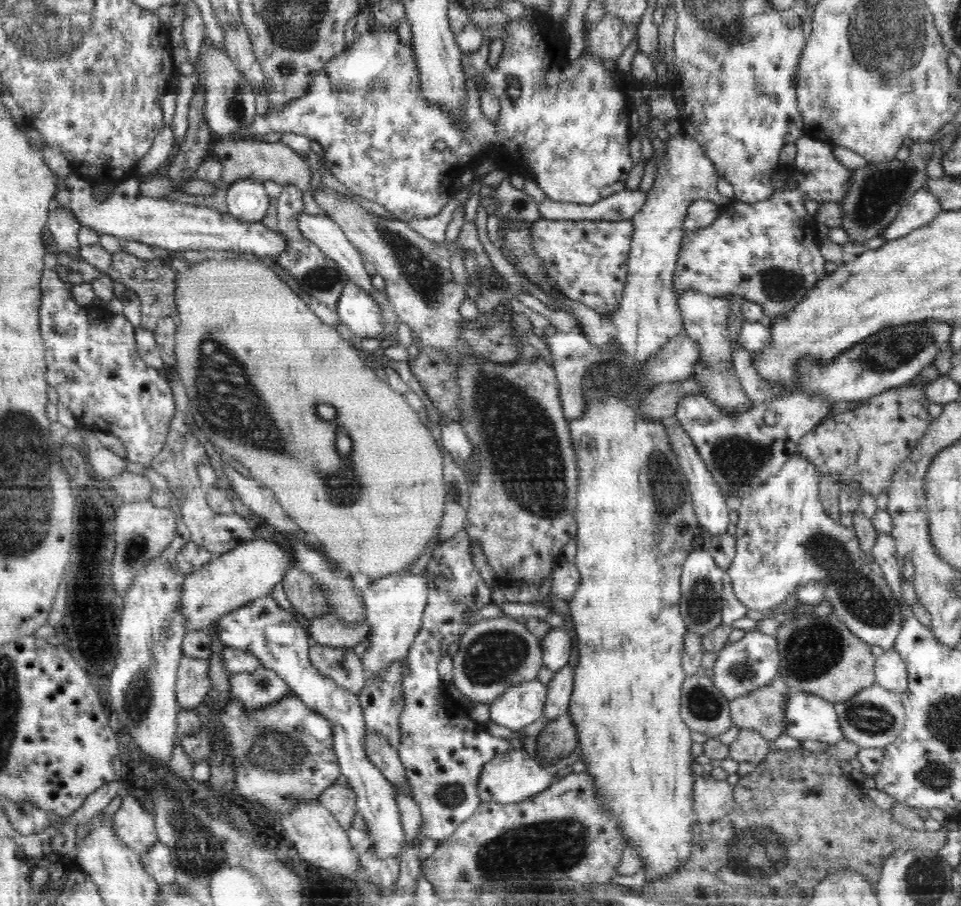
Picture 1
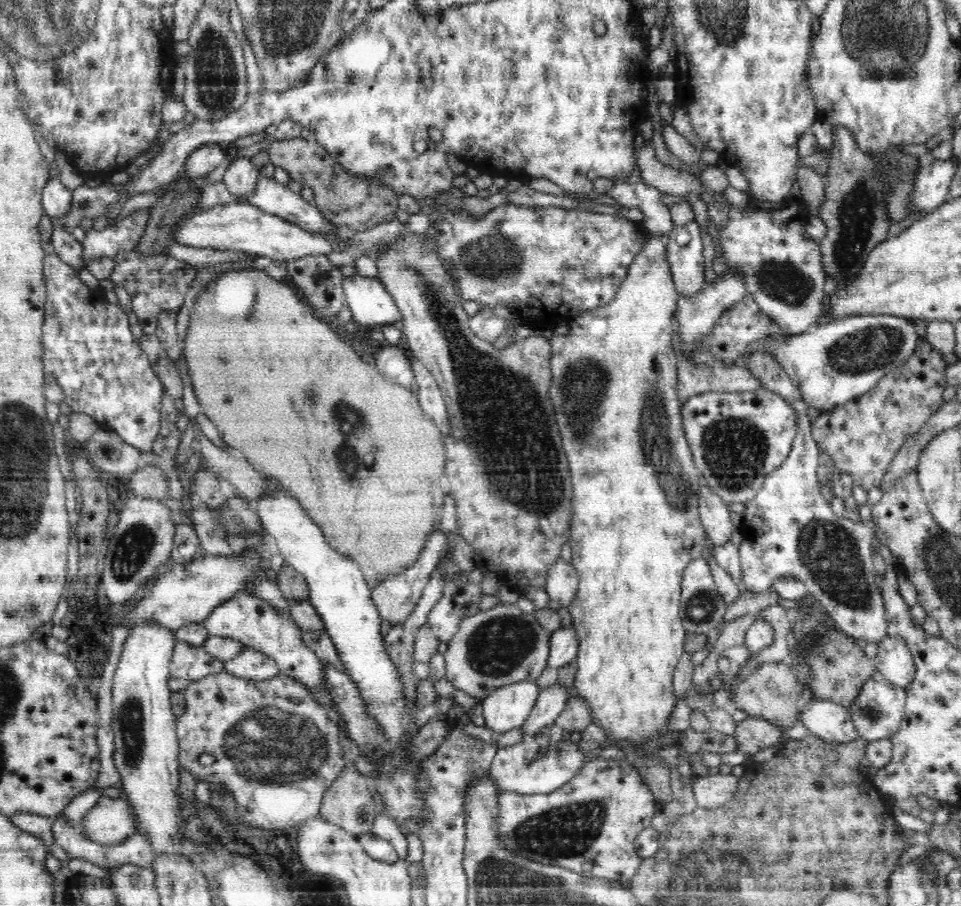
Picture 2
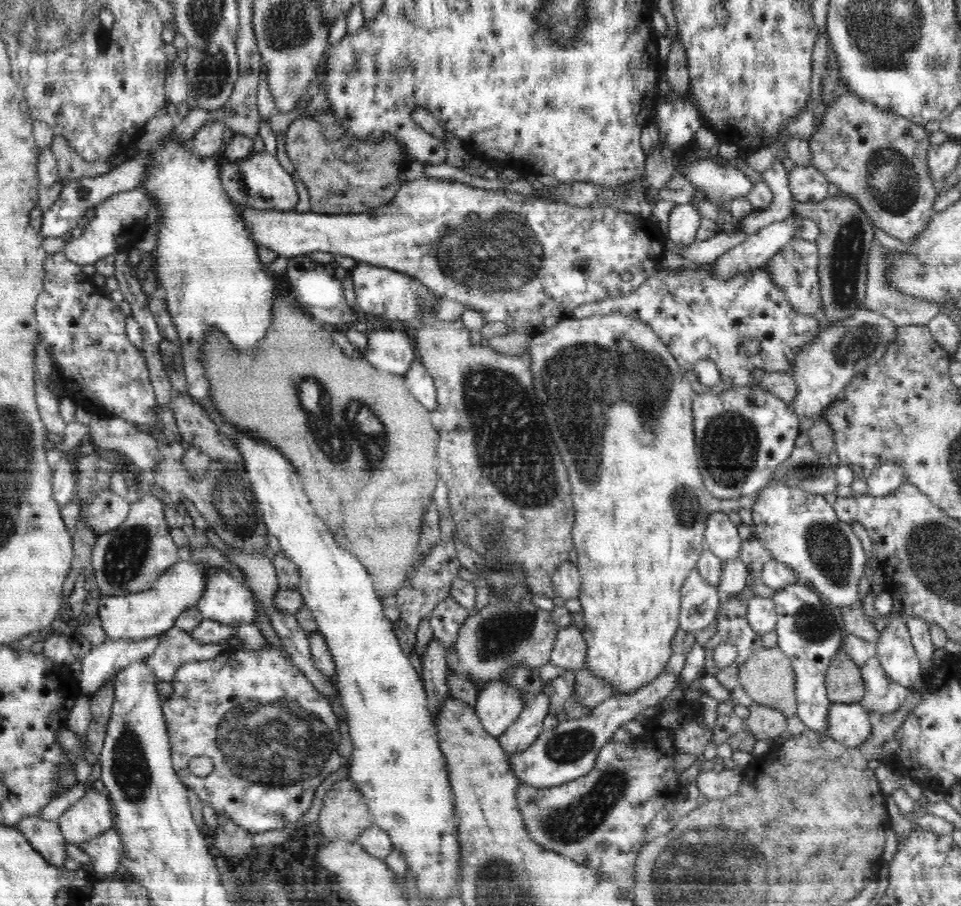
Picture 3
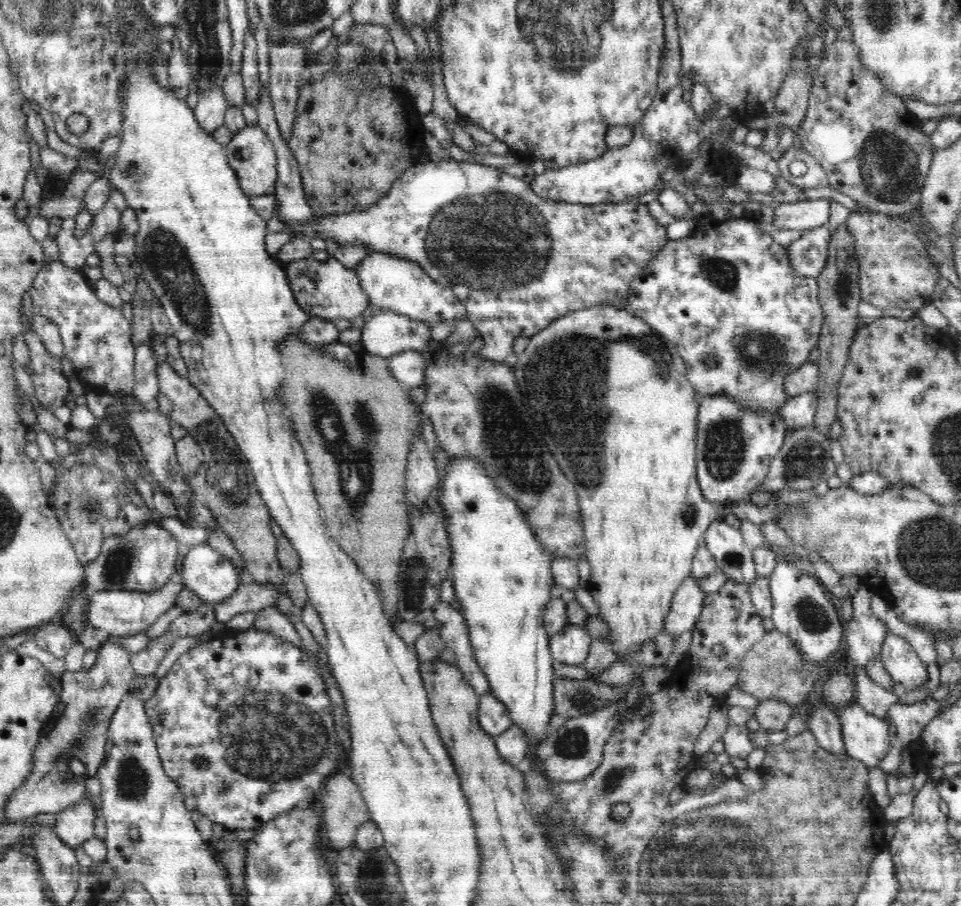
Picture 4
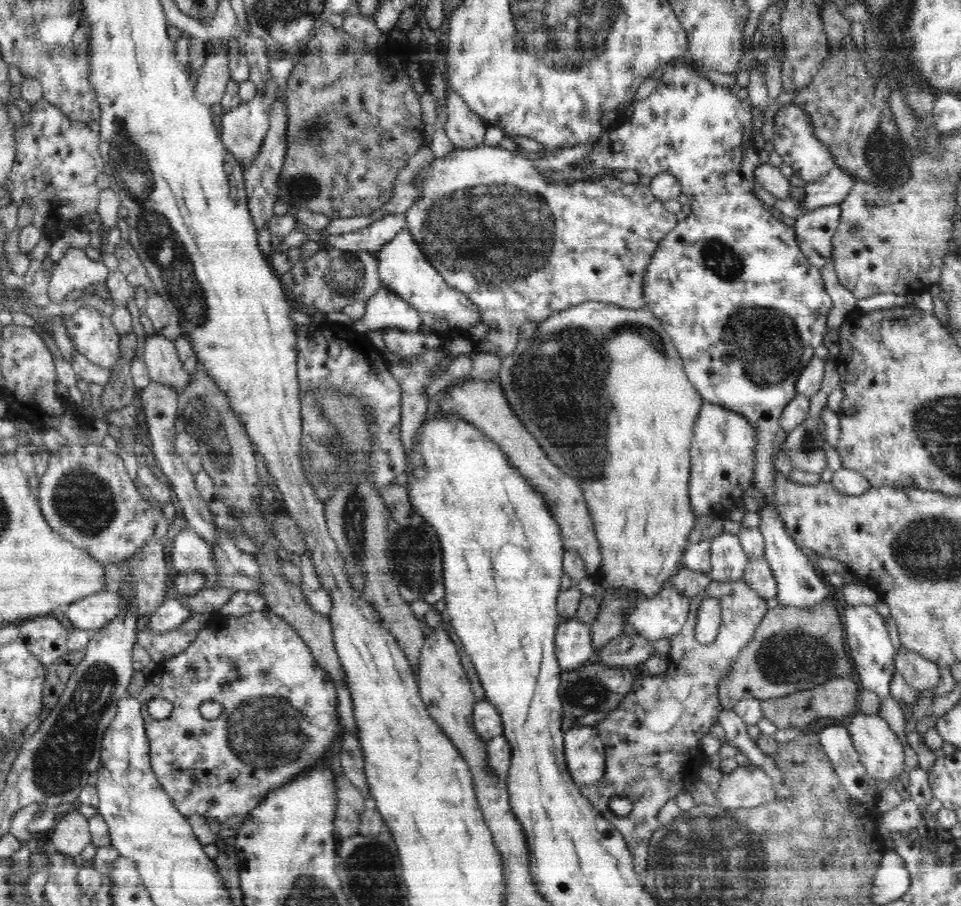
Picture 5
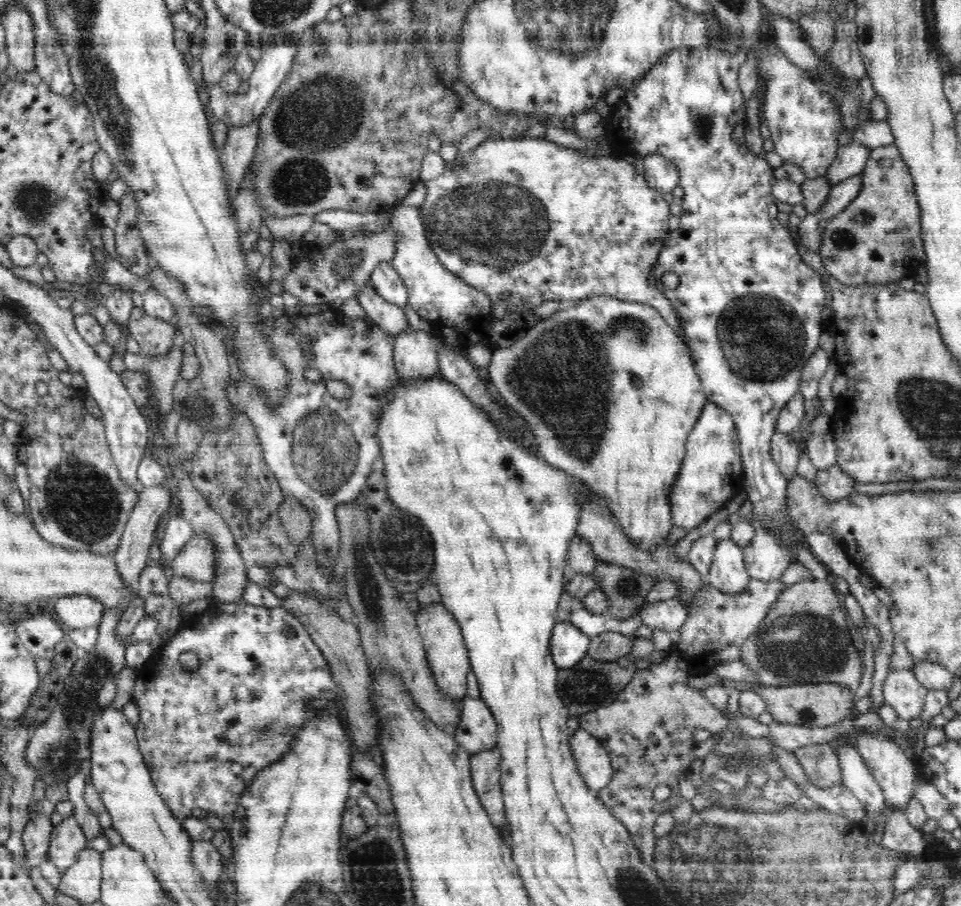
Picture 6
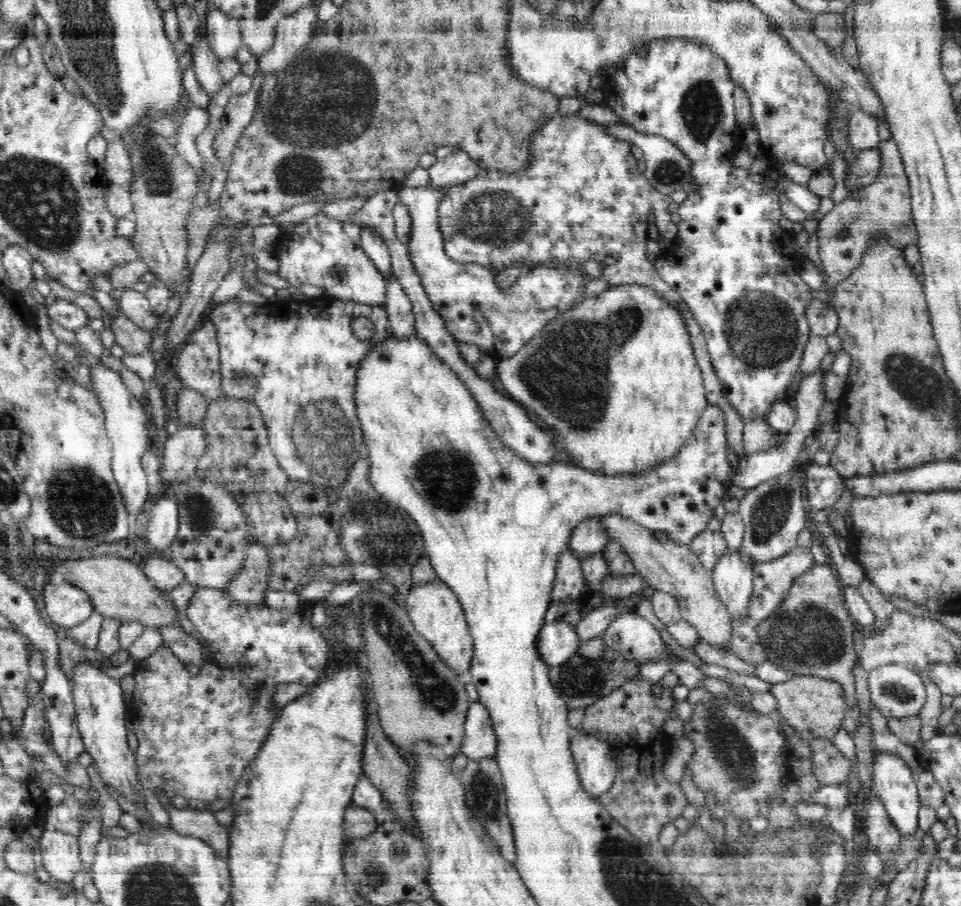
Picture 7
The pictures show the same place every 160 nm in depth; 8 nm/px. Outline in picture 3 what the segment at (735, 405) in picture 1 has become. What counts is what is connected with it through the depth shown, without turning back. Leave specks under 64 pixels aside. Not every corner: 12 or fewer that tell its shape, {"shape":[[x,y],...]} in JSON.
{"shape":[[694,203],[677,204],[666,240],[690,244],[700,227]]}

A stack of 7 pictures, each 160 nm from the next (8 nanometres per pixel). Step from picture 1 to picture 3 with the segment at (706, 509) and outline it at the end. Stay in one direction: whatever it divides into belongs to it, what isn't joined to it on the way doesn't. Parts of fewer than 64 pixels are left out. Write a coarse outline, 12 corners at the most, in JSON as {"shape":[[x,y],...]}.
{"shape":[[725,512],[706,520],[705,545],[723,561],[739,558],[738,526]]}

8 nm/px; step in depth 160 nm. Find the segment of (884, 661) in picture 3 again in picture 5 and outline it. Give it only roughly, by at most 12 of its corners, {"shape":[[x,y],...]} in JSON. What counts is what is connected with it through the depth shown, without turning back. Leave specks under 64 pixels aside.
{"shape":[[908,648],[894,658],[896,671],[918,692],[935,688],[939,667]]}

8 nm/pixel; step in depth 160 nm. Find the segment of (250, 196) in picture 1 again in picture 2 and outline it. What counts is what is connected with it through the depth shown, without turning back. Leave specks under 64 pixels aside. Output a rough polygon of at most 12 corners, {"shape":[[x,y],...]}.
{"shape":[[251,158],[230,162],[223,182],[248,202],[261,176]]}

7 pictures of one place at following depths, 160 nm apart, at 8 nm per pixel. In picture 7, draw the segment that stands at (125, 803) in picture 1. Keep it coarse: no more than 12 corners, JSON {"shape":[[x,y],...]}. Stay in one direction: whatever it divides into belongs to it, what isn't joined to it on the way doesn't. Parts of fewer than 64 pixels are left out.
{"shape":[[45,826],[42,866],[51,880],[72,885],[81,870],[79,837]]}

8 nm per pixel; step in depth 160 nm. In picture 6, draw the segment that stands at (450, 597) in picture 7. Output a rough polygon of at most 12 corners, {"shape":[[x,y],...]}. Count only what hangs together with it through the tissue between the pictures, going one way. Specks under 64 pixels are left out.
{"shape":[[441,602],[416,625],[441,692],[462,704],[471,665],[458,621]]}

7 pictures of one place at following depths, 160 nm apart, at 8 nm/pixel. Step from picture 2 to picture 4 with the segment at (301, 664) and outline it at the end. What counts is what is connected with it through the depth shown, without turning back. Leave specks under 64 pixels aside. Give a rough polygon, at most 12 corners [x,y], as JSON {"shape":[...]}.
{"shape":[[208,543],[181,554],[184,584],[215,605],[241,584]]}

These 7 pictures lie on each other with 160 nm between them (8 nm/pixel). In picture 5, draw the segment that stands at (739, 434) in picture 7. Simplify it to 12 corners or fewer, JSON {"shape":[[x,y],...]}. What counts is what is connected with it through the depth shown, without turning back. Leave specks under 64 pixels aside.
{"shape":[[500,146],[405,213],[511,355],[526,322],[639,309],[678,224],[648,186],[551,184]]}

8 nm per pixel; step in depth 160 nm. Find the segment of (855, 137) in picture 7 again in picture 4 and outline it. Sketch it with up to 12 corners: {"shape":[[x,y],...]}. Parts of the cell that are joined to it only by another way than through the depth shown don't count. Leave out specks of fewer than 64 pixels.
{"shape":[[830,199],[779,203],[774,224],[783,230],[828,225]]}

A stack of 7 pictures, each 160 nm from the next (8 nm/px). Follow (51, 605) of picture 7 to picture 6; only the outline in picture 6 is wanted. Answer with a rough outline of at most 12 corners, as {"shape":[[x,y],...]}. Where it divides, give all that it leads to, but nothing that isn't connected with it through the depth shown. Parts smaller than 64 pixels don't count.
{"shape":[[88,595],[54,601],[69,629],[99,626],[105,610]]}

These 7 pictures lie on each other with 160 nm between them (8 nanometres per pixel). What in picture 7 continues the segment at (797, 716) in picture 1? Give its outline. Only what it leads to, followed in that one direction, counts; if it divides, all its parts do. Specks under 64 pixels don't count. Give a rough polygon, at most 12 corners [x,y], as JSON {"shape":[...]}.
{"shape":[[876,752],[873,790],[901,836],[918,831],[916,777]]}

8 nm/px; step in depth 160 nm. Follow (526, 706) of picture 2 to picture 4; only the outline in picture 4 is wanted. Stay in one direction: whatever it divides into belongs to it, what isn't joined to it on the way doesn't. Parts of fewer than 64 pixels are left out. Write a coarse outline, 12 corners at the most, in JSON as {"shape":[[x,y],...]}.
{"shape":[[491,692],[480,696],[480,726],[497,736],[513,725]]}

